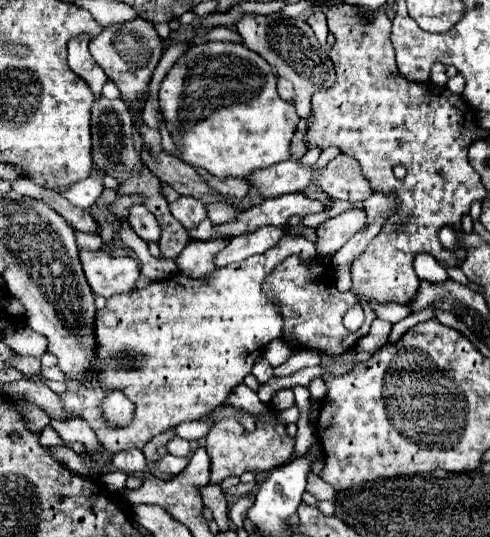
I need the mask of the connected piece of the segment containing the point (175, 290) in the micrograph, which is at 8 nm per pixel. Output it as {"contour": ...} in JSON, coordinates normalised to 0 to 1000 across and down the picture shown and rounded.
{"contour":[[[584,439],[584,447],[571,447],[551,469],[445,499],[420,518],[355,510],[343,521],[273,540],[265,551],[220,555],[216,574],[200,577],[192,600],[200,670],[208,670],[208,678],[192,678],[192,685],[208,693],[216,715],[249,723],[249,730],[273,745],[273,790],[265,790],[265,797],[216,797],[216,790],[208,790],[200,760],[200,752],[208,752],[208,723],[200,726],[200,715],[143,715],[143,708],[135,708],[139,726],[127,734],[135,775],[167,775],[212,827],[216,842],[192,845],[204,868],[224,860],[224,845],[265,831],[290,834],[347,793],[408,782],[420,767],[449,756],[510,696],[522,667],[543,641],[576,626],[580,607],[571,570],[535,544],[535,525],[592,477],[633,488],[649,473],[633,447]]]}

